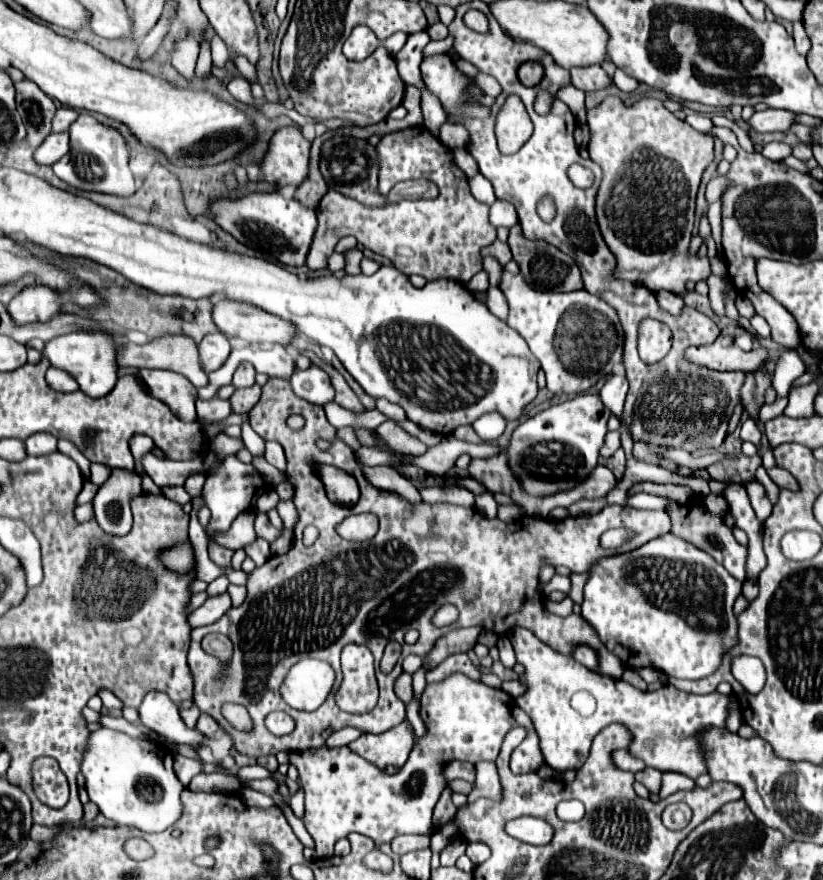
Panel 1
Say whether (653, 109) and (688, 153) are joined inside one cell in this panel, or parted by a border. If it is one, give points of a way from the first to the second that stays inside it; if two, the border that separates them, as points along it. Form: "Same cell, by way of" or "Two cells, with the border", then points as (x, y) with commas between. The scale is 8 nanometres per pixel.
Same cell, by way of (658, 140)

